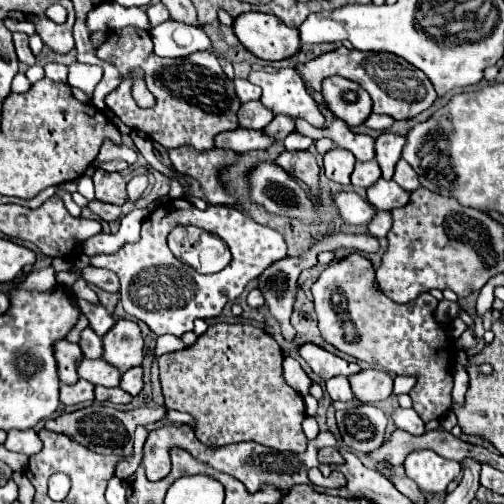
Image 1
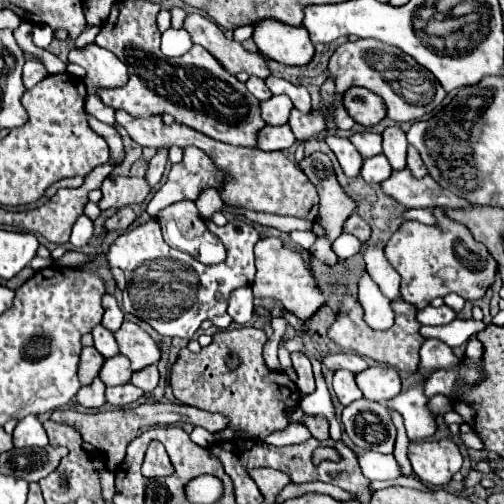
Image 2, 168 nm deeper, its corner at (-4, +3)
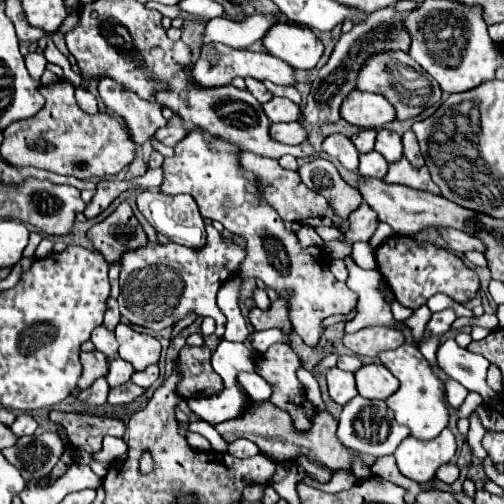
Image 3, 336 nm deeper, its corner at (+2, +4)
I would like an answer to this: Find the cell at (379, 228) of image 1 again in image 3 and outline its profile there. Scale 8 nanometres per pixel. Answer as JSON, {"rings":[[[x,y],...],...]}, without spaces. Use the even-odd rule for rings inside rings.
{"rings":[[[436,228],[440,238],[450,246],[450,250],[454,252],[468,252],[468,250],[478,250],[478,252],[484,252],[484,244],[476,238],[476,236],[470,236],[466,232],[460,232],[460,230],[446,230],[446,228]]]}

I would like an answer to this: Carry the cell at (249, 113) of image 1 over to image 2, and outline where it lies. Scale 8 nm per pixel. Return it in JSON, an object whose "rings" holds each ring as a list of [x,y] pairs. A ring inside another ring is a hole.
{"rings":[[[278,95],[278,97],[270,97],[268,101],[260,103],[262,109],[262,117],[266,119],[268,125],[284,125],[288,123],[290,111],[292,111],[292,101],[286,95]]]}

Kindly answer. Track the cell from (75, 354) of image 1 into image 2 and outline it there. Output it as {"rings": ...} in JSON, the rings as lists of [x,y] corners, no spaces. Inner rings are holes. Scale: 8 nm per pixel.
{"rings":[[[84,347],[80,355],[80,383],[90,385],[98,377],[104,361],[106,359],[94,347]]]}

